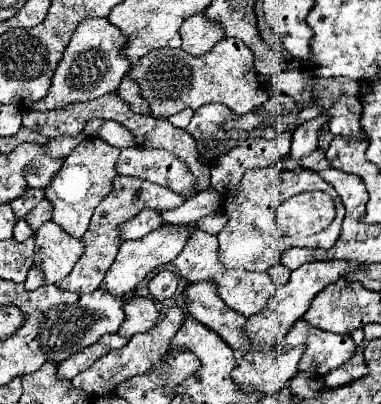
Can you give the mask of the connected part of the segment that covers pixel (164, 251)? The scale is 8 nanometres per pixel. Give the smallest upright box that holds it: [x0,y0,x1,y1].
[99,226,187,296]

